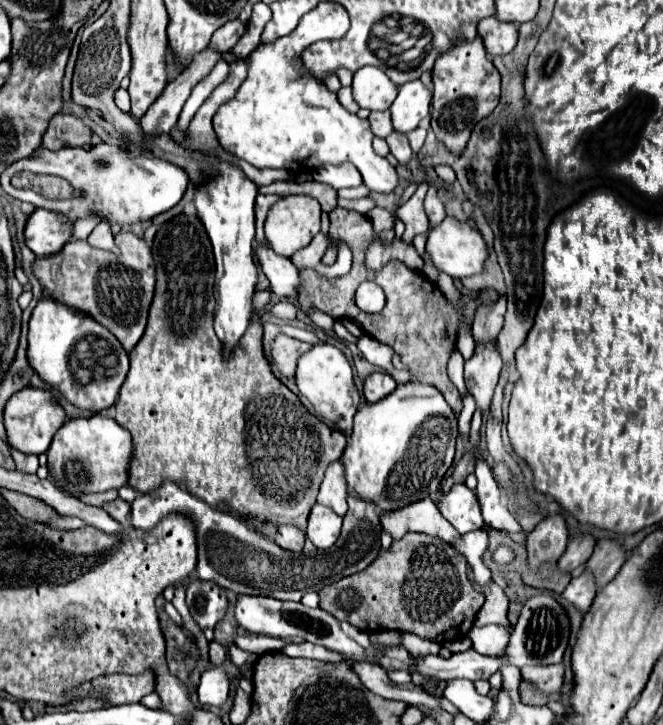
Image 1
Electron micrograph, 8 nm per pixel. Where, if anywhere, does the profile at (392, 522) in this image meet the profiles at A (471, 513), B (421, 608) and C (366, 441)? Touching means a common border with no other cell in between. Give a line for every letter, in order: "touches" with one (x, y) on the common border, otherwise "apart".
A: touches (447, 520)
B: touches (423, 533)
C: touches (406, 505)

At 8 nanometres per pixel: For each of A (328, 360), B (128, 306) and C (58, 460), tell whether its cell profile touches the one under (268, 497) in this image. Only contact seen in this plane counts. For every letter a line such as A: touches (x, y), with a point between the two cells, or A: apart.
A: touches (343, 432)
B: touches (151, 301)
C: touches (132, 446)

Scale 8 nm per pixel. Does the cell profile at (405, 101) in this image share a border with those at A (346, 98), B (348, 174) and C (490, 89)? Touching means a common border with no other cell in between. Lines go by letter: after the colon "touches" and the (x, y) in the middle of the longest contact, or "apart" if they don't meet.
A: apart
B: apart
C: touches (431, 101)

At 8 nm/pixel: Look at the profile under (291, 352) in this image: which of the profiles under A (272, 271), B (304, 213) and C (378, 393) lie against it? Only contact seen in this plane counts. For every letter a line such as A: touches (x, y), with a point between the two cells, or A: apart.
A: apart
B: apart
C: apart

